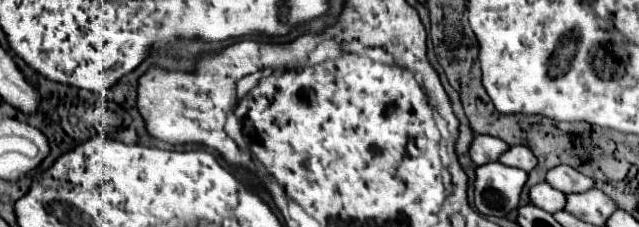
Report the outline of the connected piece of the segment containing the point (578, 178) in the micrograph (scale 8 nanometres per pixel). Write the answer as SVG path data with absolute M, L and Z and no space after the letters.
M555 166L547 172L547 184L553 188L571 194L571 192L585 192L593 188L593 178L585 178L585 174L579 174L571 166Z

